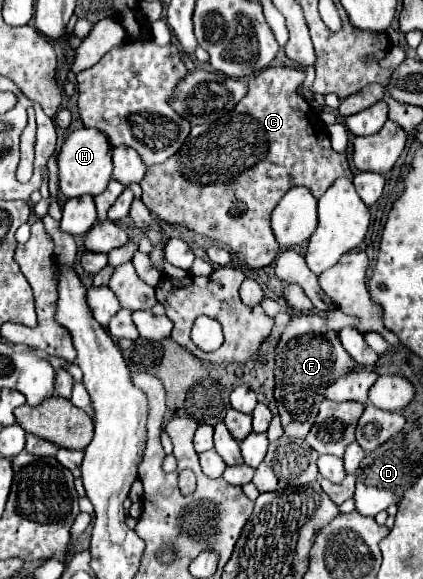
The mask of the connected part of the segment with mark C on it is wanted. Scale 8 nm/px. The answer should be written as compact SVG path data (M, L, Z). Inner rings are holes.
M267 67L249 81L249 93L229 115L213 123L195 125L185 141L185 147L181 147L181 151L169 161L151 167L141 181L141 199L149 211L167 223L187 225L189 229L227 245L227 249L231 249L249 267L269 265L279 253L269 221L271 211L281 197L291 187L303 185L313 193L313 197L319 199L335 179L353 175L347 157L331 149L327 127L319 113L297 93L303 81L305 71L301 69Z

